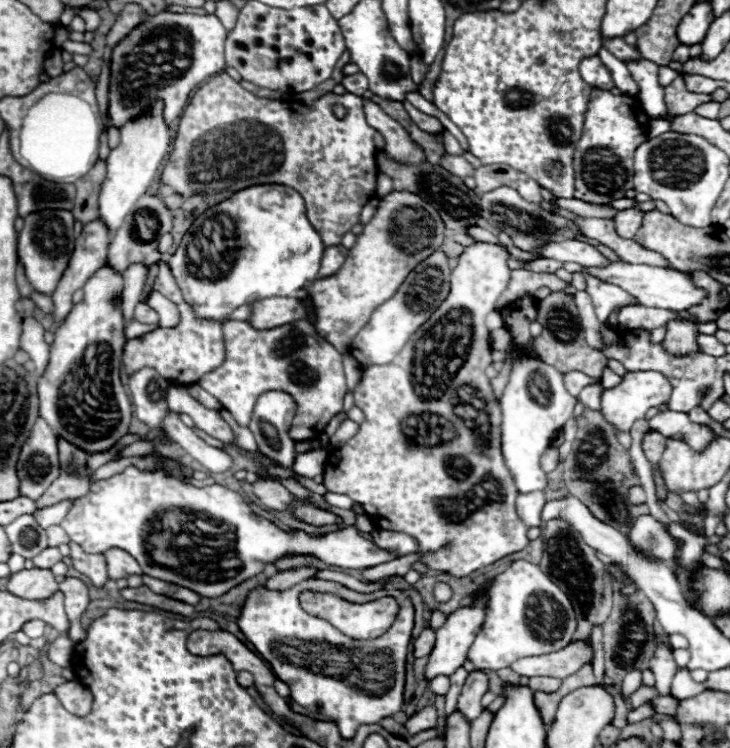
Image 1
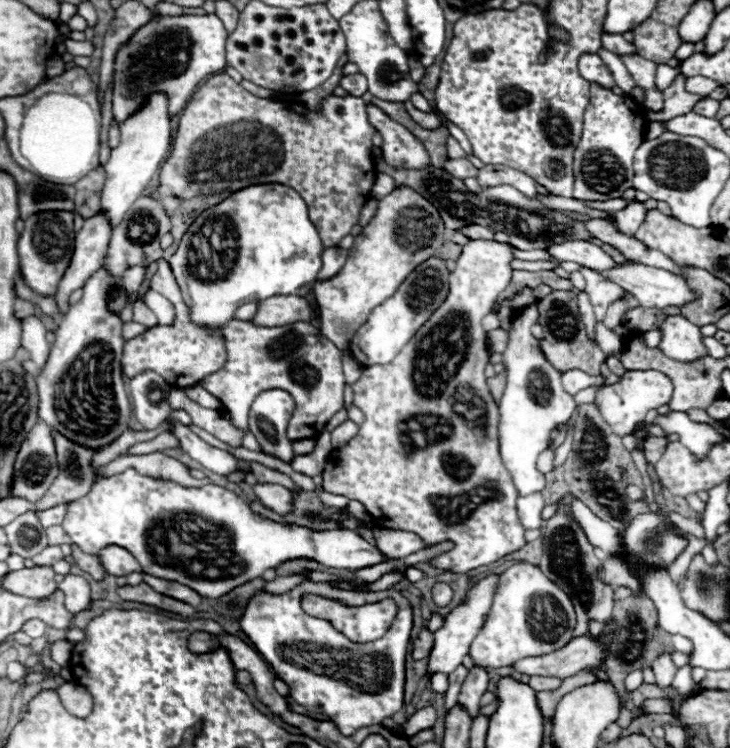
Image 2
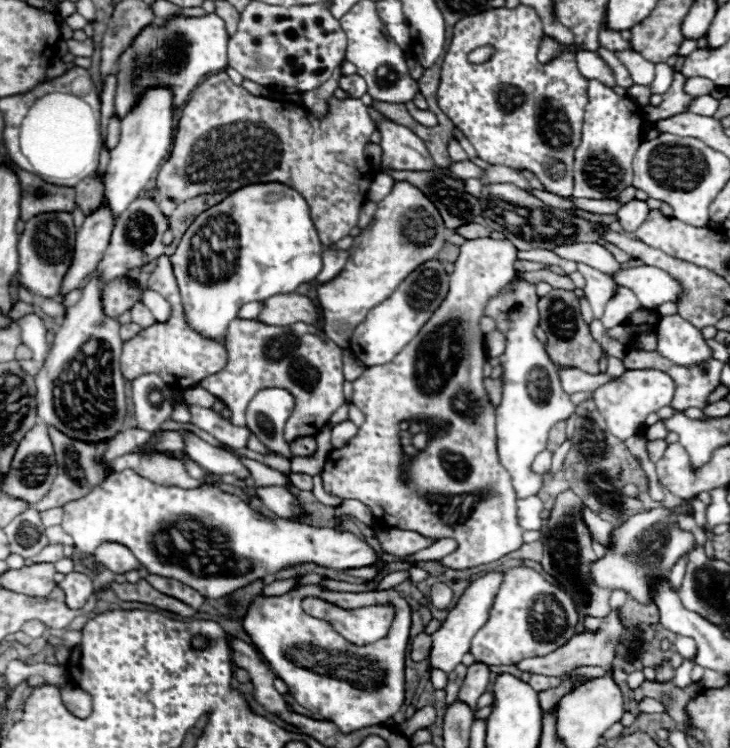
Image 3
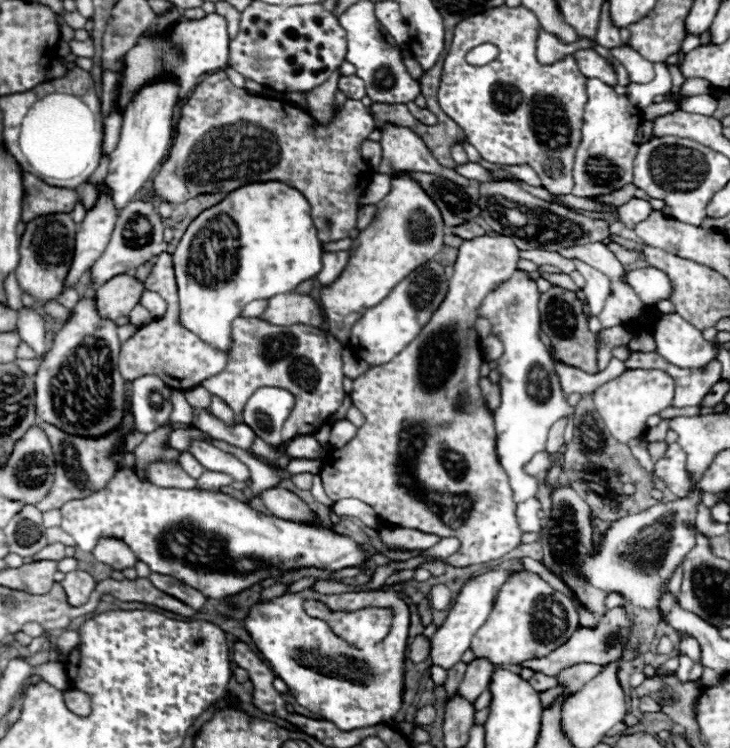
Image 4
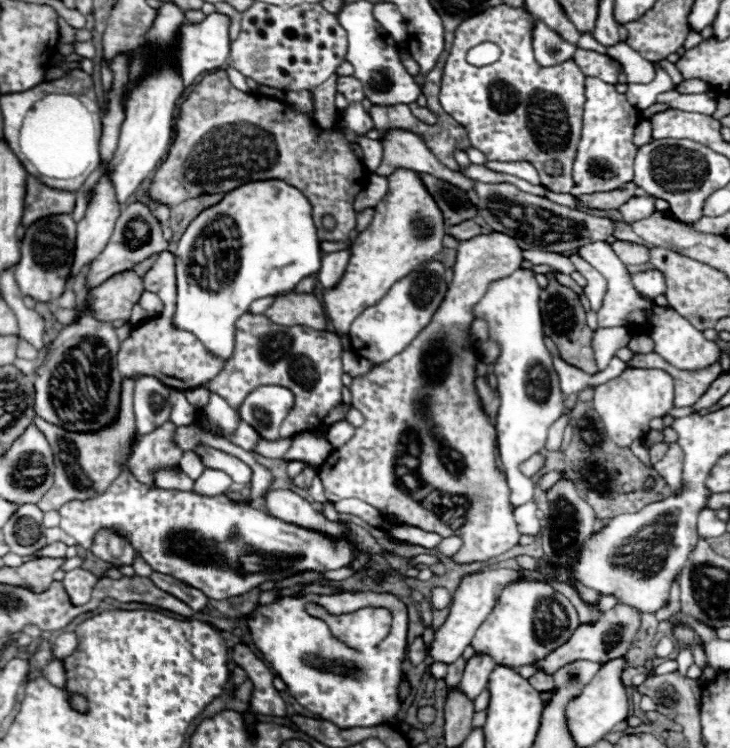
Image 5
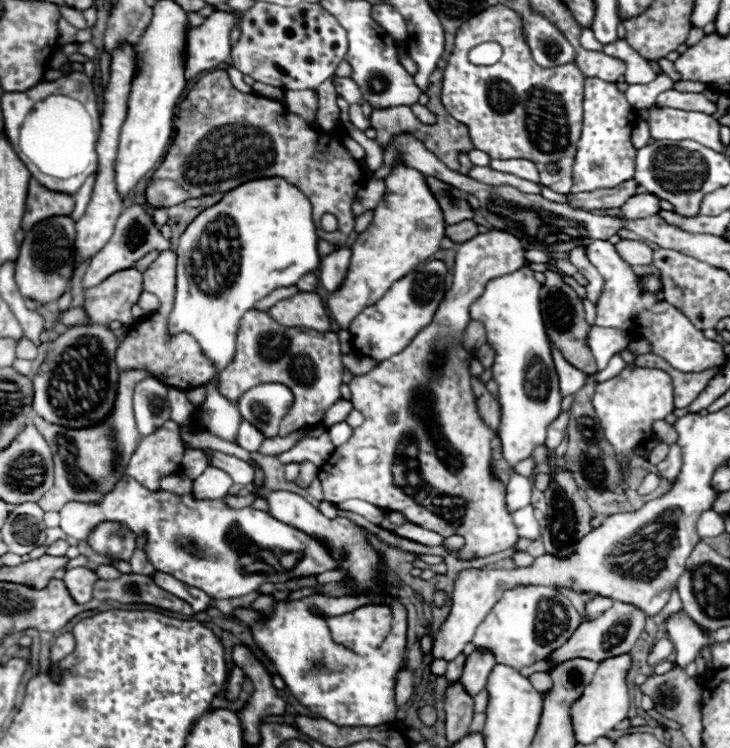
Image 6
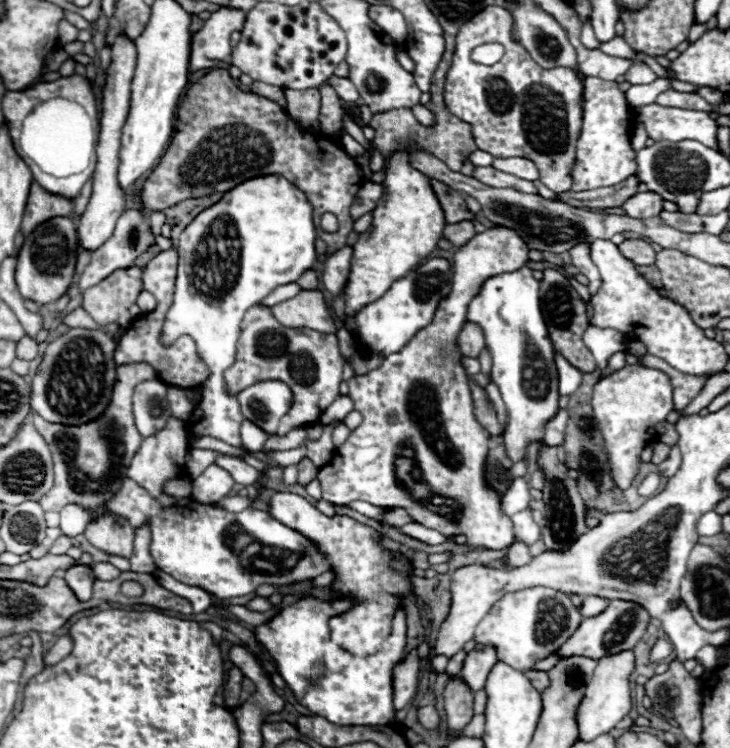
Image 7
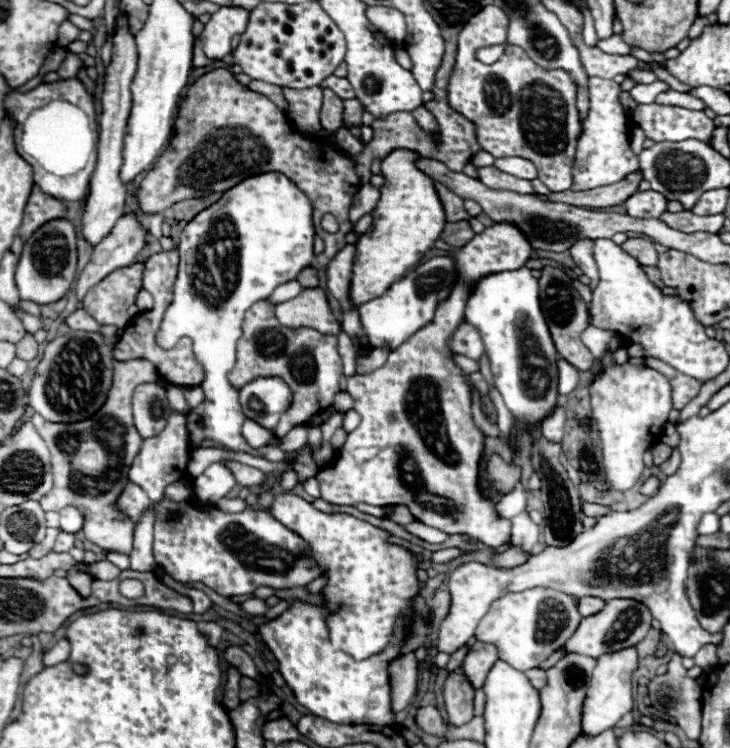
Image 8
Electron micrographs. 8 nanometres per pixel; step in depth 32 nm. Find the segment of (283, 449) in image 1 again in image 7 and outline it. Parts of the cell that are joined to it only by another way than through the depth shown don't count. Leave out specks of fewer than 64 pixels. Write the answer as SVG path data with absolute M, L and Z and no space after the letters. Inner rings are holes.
M278 380L258 382L240 392L238 402L242 416L272 436L278 430L280 418L292 406L292 390Z

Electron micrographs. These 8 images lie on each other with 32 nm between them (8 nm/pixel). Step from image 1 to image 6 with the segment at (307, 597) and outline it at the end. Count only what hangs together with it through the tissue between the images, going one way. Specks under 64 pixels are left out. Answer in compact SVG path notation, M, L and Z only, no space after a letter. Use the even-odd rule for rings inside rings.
M362 606L354 612L332 616L326 622L336 642L364 654L368 648L378 648L384 642L390 632L392 612L388 606Z

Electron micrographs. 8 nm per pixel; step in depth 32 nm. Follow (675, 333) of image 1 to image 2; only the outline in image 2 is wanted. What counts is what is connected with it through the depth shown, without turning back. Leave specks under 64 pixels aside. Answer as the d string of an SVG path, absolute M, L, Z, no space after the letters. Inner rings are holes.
M670 316L662 324L664 338L660 340L660 350L674 360L694 360L706 356L706 348L700 342L700 330L684 316Z

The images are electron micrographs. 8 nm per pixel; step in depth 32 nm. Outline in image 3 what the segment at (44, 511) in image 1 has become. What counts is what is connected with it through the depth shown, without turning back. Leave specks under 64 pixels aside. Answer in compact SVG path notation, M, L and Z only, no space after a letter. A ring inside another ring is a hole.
M52 508L52 510L46 510L46 512L40 512L40 518L42 518L42 526L48 528L48 526L56 526L62 522L62 508Z

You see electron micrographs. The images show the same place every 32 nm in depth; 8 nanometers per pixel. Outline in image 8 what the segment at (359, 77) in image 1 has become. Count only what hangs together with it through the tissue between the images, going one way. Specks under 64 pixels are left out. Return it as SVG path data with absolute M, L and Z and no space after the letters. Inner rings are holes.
M330 76L326 78L320 86L326 86L326 88L332 88L342 100L354 100L356 98L356 92L352 88L352 84L346 80L346 78L338 78L338 76Z

